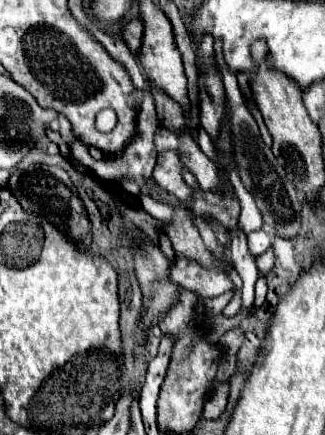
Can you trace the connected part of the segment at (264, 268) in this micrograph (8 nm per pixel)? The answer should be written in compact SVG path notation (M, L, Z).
M271 246L269 250L265 250L265 252L257 258L259 274L267 274L267 272L273 268L273 262L275 262L275 254L273 254L273 246Z

